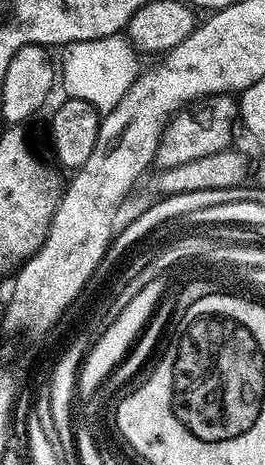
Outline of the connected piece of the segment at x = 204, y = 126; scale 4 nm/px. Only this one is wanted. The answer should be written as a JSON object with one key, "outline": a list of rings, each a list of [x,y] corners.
{"outline":[[[225,94],[219,98],[206,96],[189,103],[180,109],[164,126],[164,133],[160,135],[160,145],[156,151],[155,163],[160,168],[173,168],[182,162],[192,162],[194,158],[204,158],[206,154],[218,154],[218,150],[226,150],[233,143],[232,131],[238,128],[238,104],[231,95]]]}

